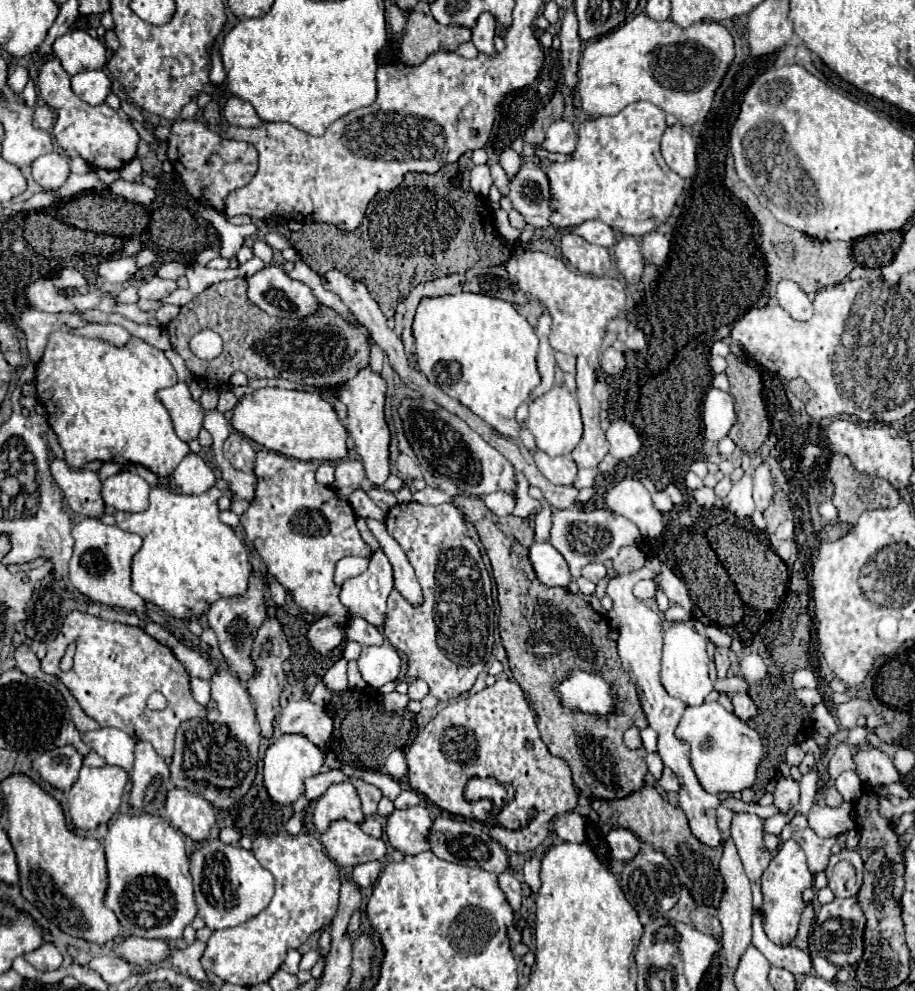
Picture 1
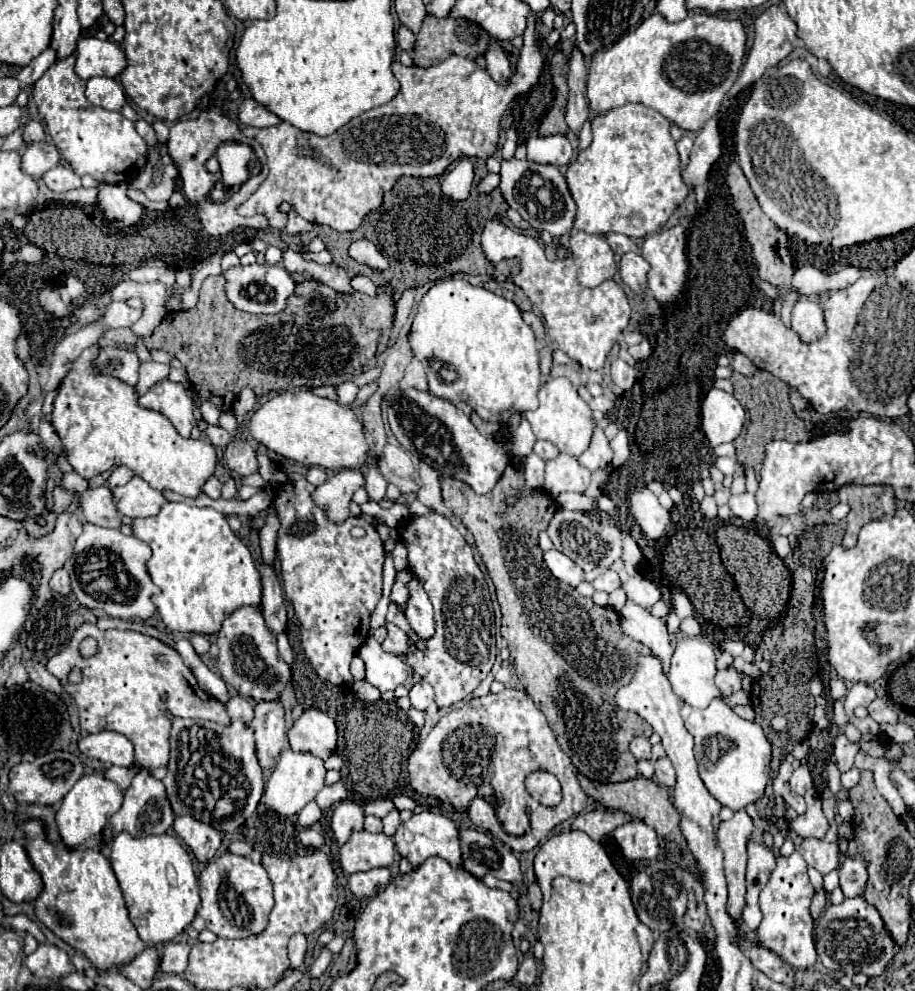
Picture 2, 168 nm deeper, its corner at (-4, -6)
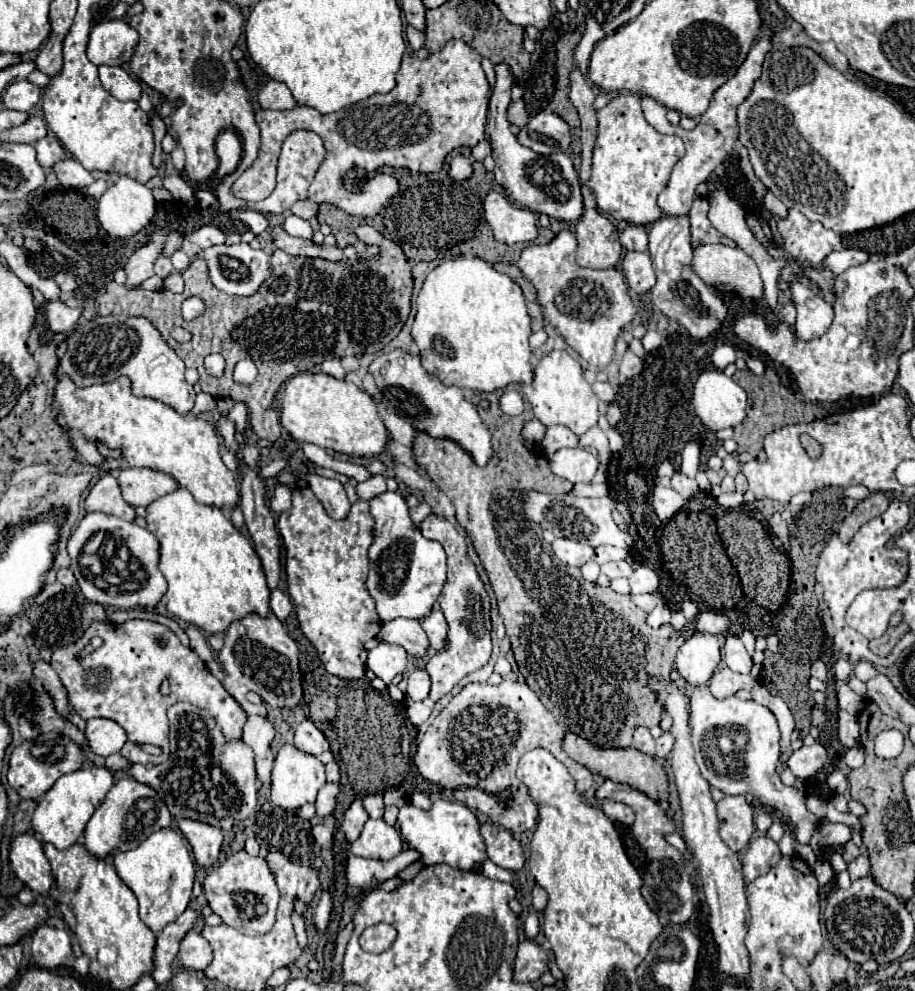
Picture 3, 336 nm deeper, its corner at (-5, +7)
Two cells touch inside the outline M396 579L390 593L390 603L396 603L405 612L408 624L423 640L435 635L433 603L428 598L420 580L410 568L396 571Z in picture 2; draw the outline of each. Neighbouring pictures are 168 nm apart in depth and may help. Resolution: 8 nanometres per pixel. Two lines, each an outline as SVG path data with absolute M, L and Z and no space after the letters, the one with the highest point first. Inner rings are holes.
M410 568L402 569L402 571L396 571L395 574L396 579L394 579L394 585L392 585L390 603L396 603L398 609L405 612L410 596L410 581L417 578L417 576Z
M417 578L410 581L409 591L409 601L405 608L408 624L414 629L420 639L431 639L436 631L433 603Z

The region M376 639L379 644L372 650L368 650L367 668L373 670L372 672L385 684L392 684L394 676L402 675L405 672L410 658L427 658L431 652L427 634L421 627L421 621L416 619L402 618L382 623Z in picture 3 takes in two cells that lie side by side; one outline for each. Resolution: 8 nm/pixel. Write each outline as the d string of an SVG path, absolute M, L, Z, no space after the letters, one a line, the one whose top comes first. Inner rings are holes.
M402 618L382 623L376 639L402 646L411 659L427 658L431 652L427 634L421 627L421 621L416 619Z
M379 642L368 652L367 668L373 670L385 684L392 684L394 676L402 675L410 660L402 646L387 642Z

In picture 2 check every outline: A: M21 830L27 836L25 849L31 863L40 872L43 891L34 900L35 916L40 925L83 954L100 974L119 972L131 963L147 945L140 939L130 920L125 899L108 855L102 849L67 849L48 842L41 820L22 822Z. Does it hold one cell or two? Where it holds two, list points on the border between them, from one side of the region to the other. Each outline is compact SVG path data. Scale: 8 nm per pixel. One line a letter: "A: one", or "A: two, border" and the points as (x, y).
A: one

